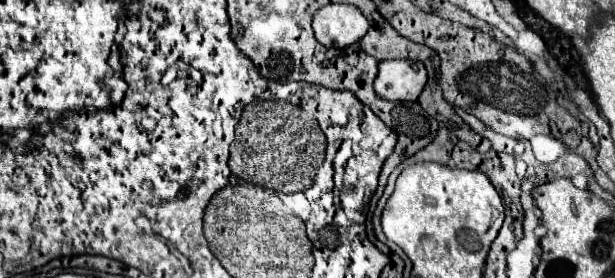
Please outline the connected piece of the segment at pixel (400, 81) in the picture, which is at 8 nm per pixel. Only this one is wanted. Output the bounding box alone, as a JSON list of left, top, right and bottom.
[374,60,428,102]

